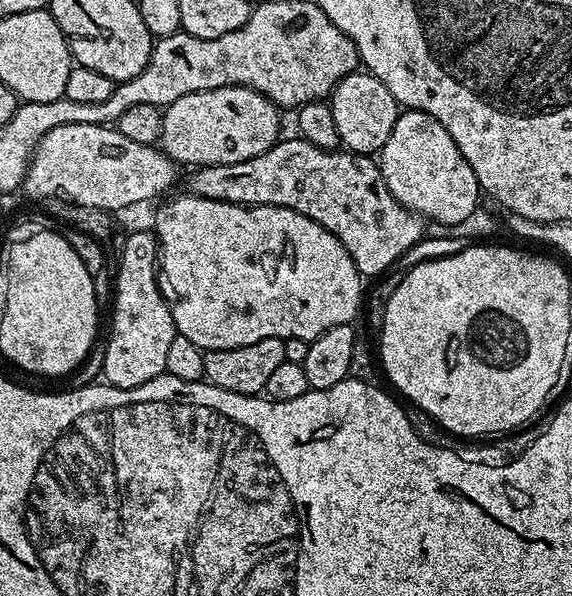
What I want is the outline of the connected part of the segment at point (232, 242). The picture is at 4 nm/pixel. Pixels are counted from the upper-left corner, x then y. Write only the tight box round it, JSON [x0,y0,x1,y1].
[155,196,363,351]

